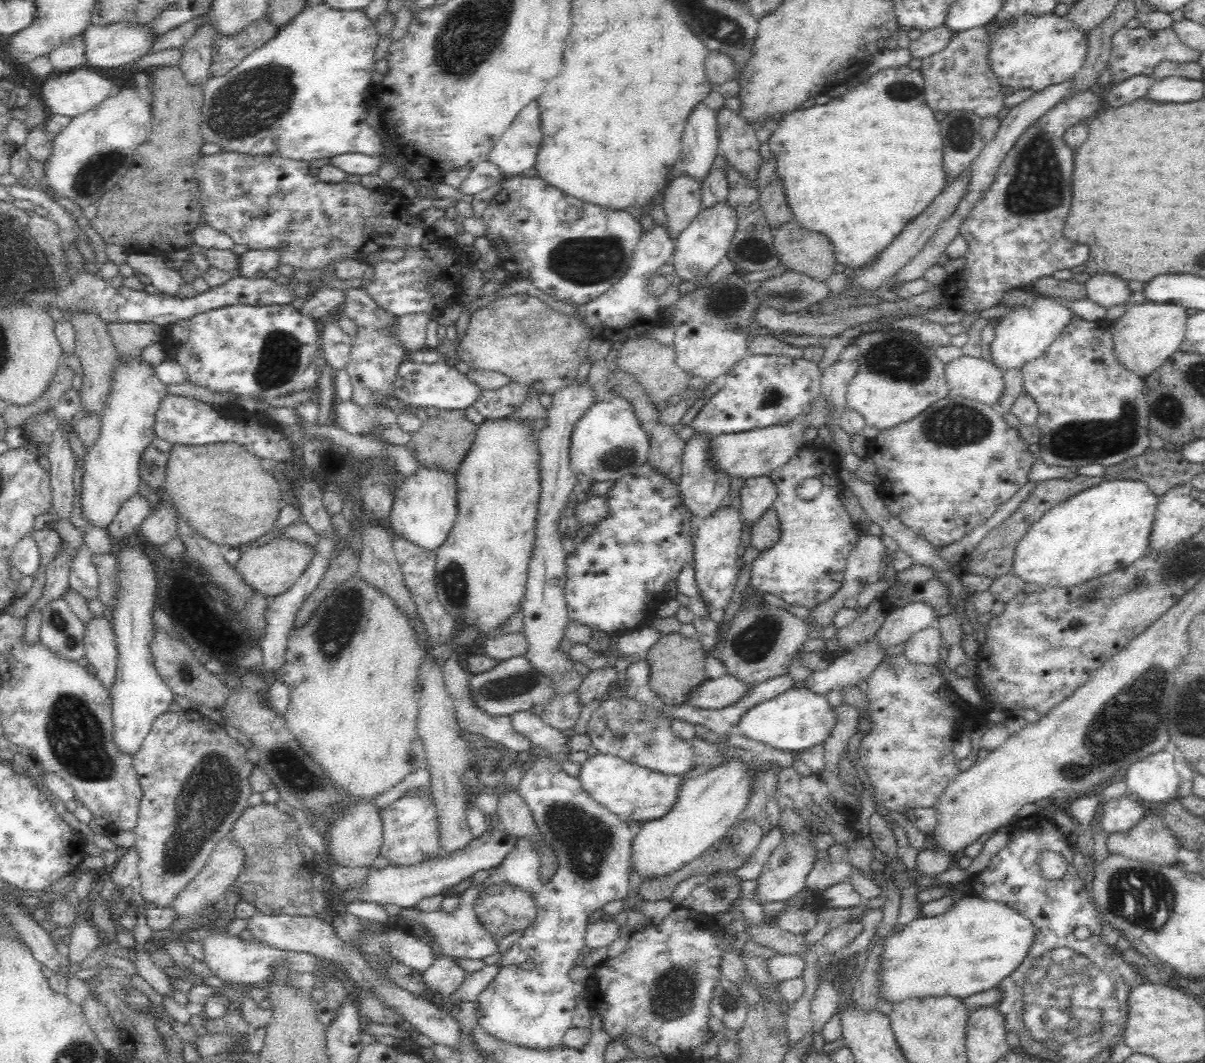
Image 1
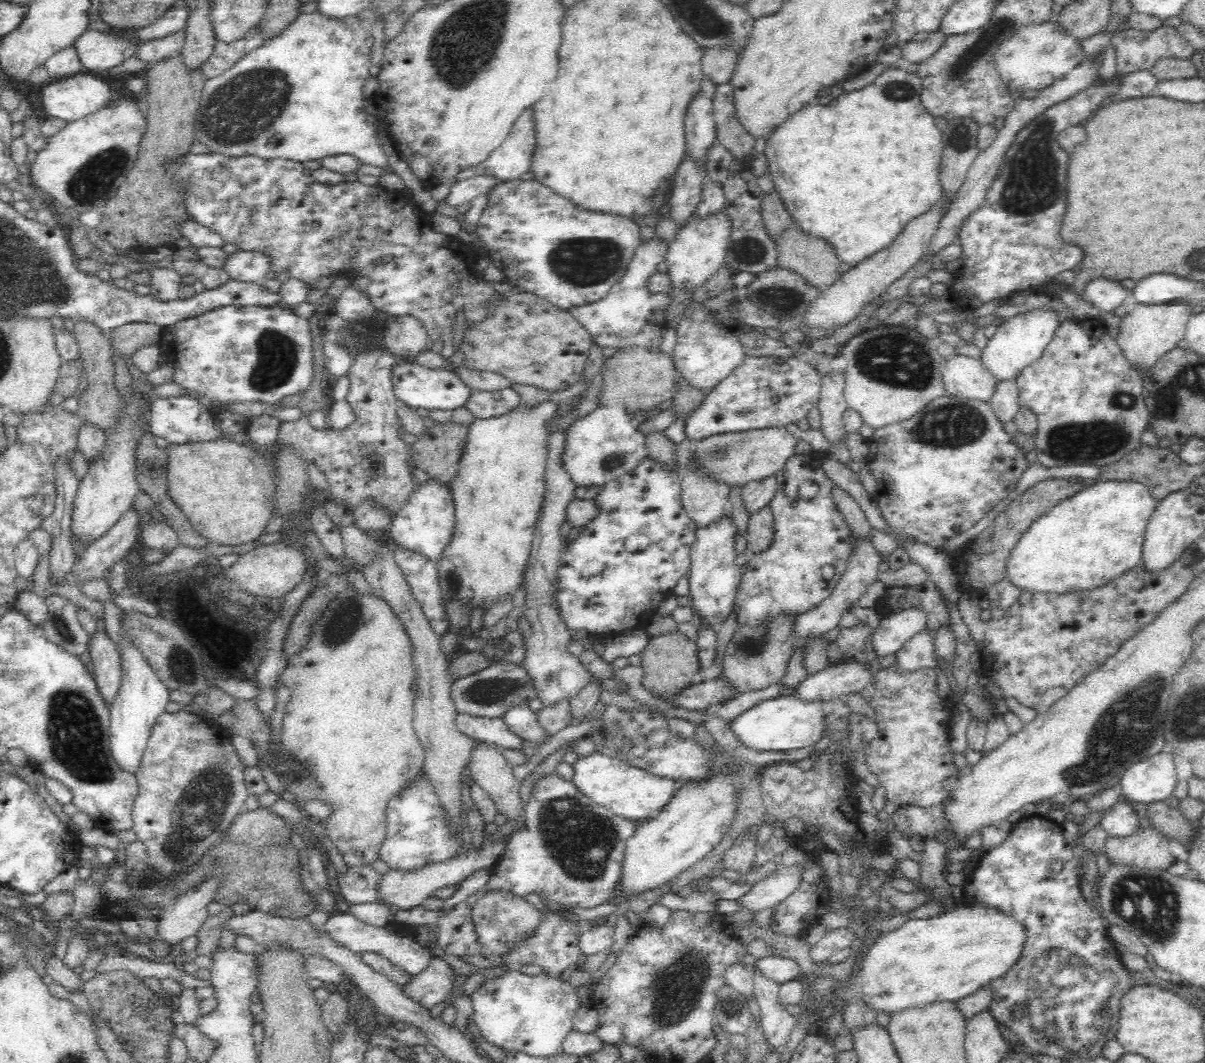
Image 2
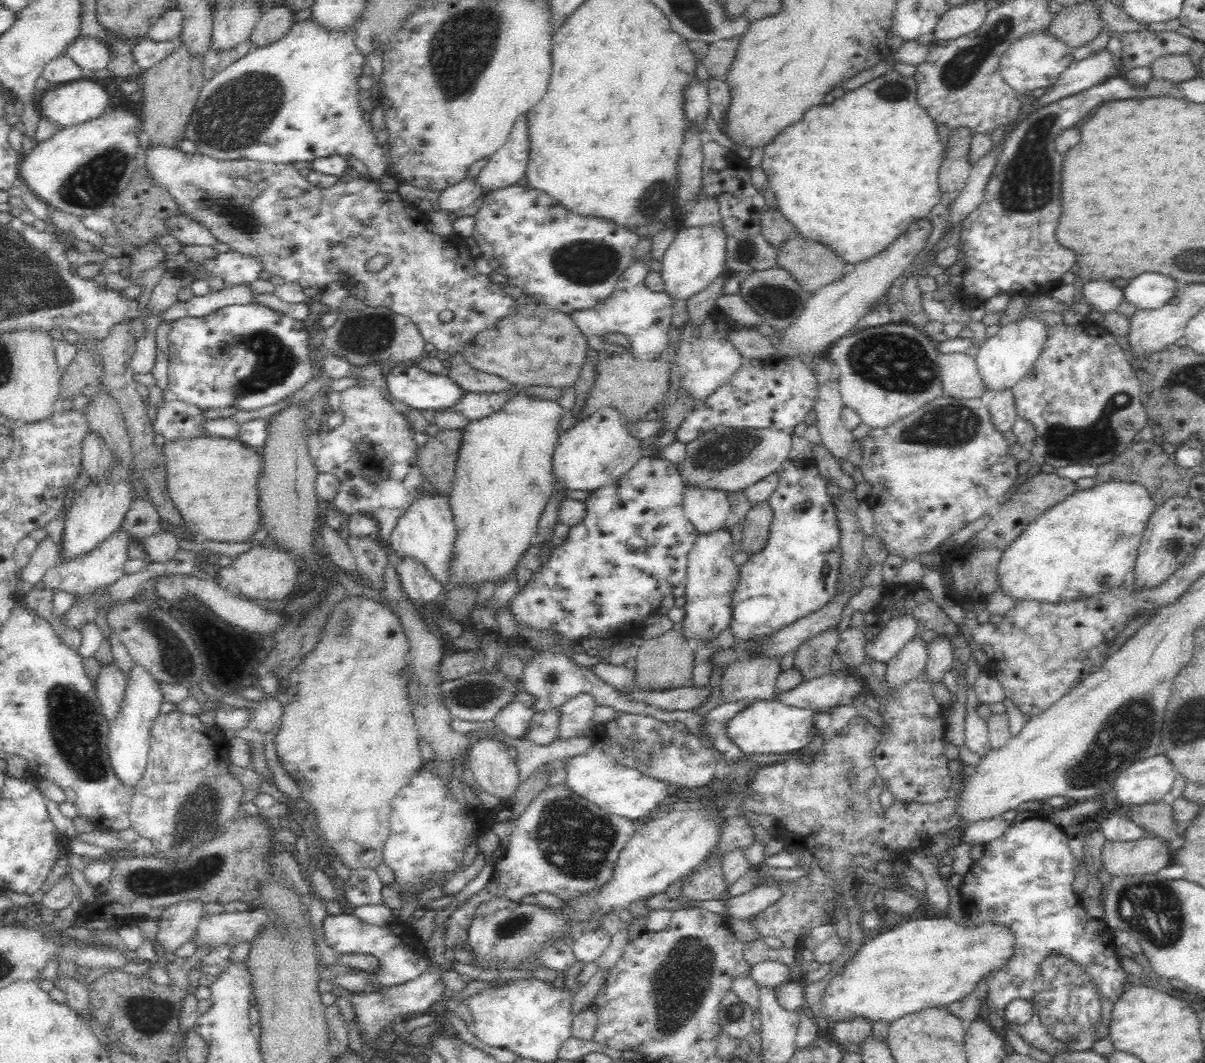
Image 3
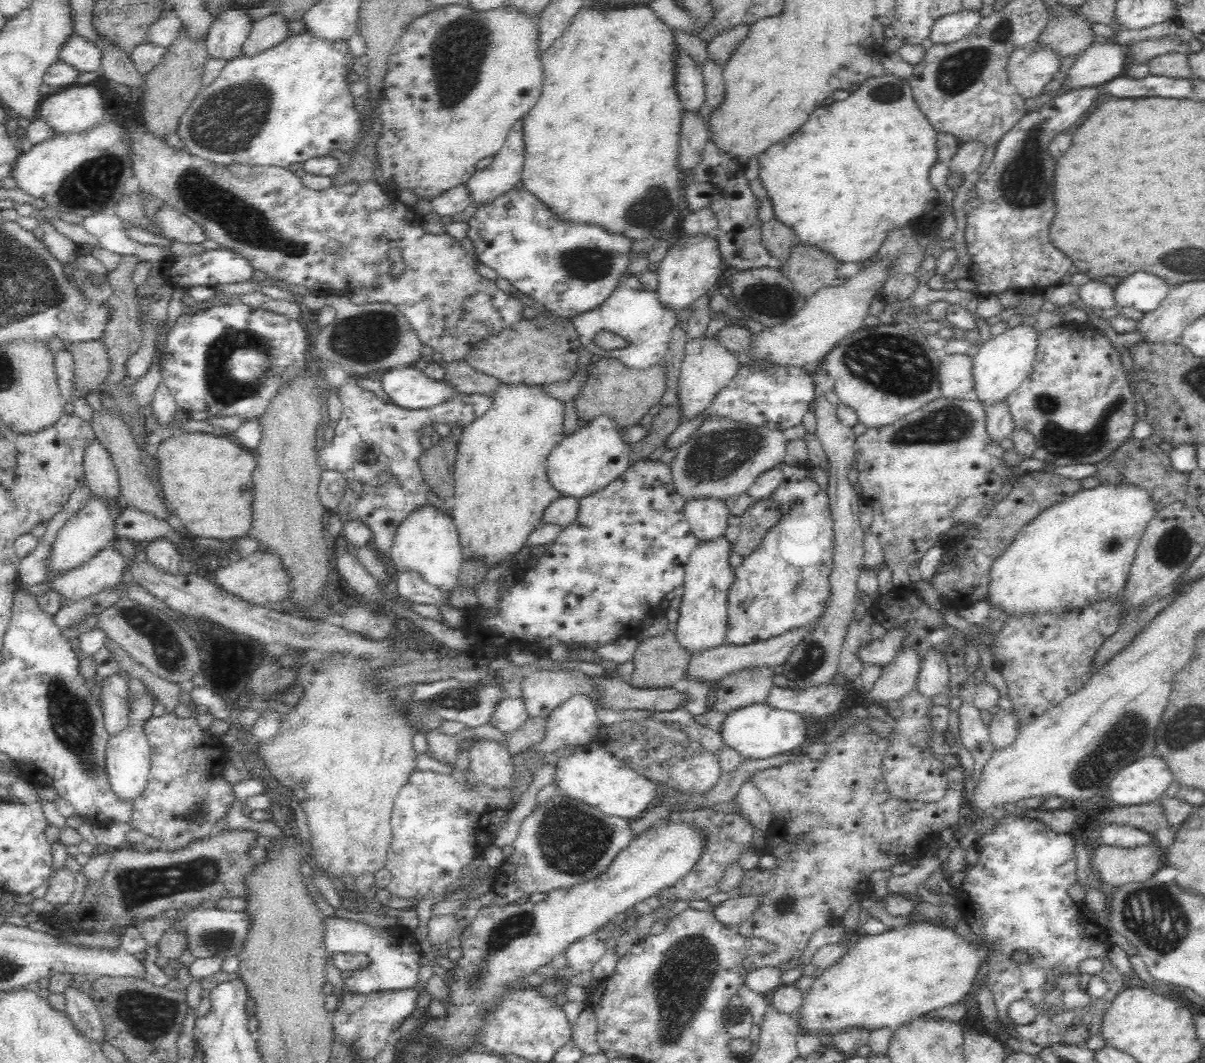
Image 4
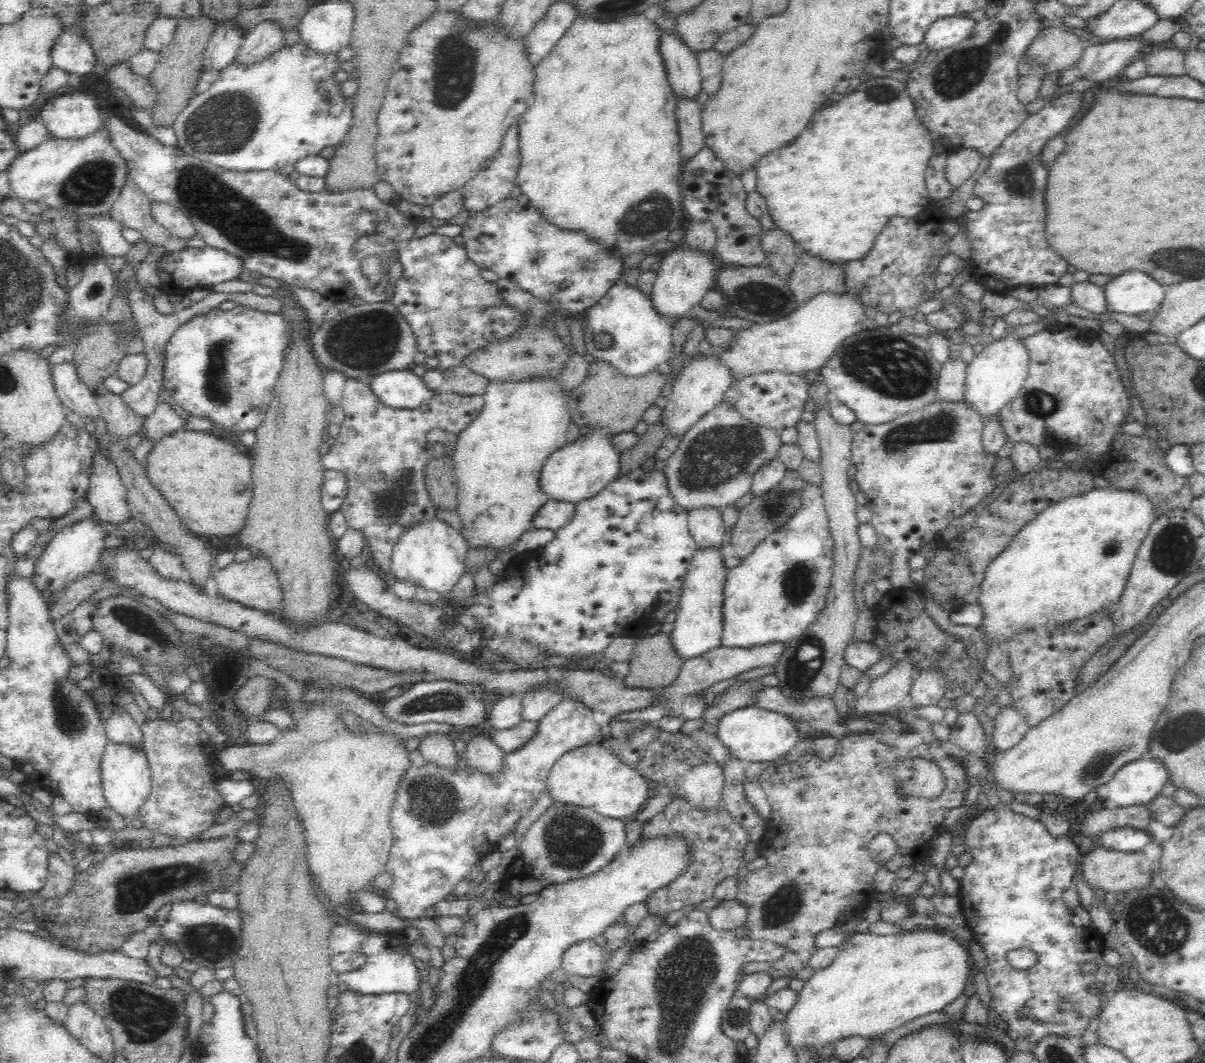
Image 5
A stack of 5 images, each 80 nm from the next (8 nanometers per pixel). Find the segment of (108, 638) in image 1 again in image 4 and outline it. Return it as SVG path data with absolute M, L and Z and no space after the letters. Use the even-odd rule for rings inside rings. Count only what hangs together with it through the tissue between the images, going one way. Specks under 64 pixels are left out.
M114 673L102 682L100 705L103 710L105 727L109 736L121 733L129 727L129 698L128 684L123 674Z

